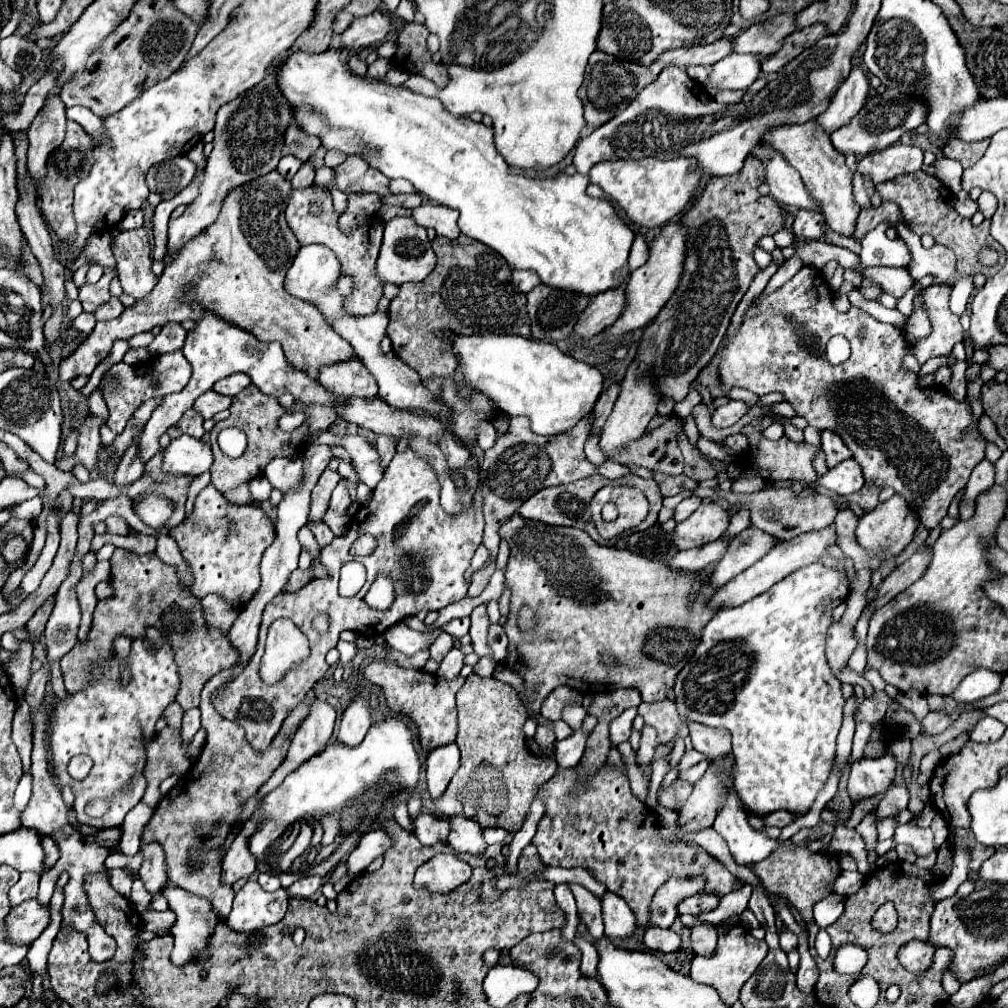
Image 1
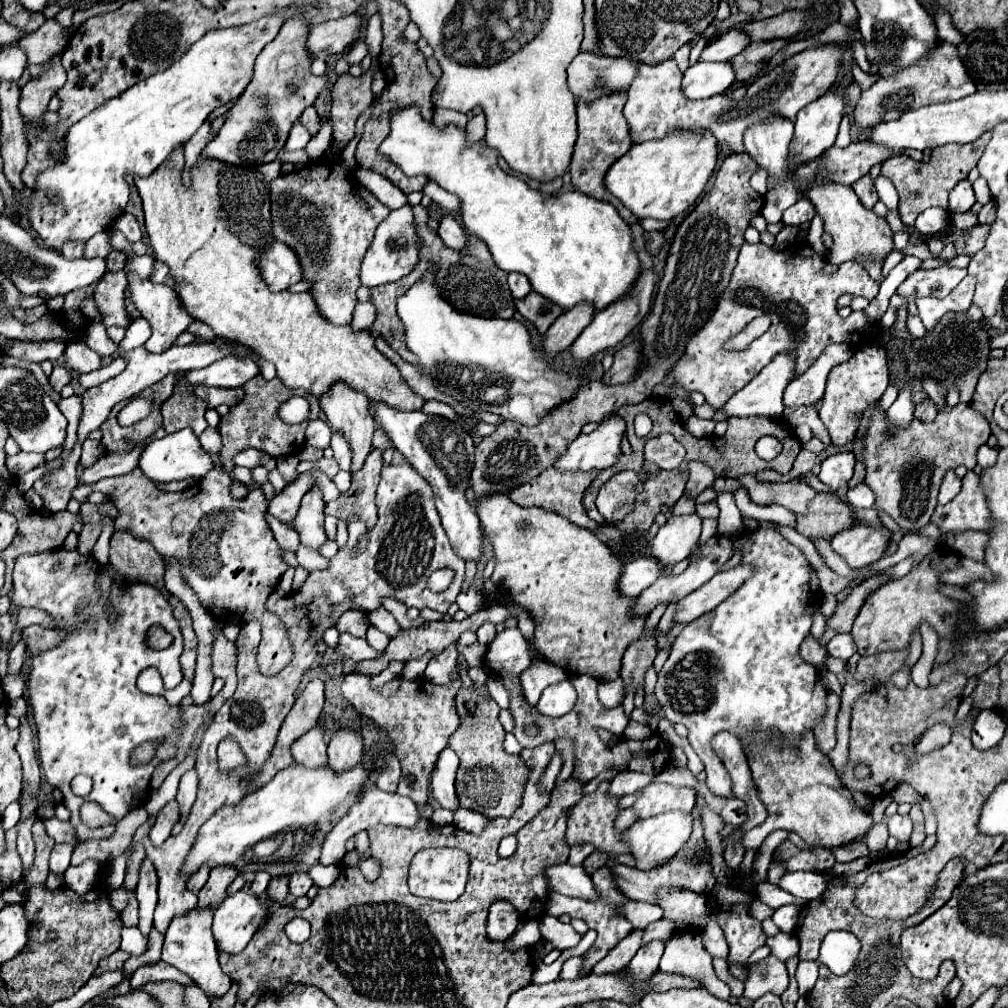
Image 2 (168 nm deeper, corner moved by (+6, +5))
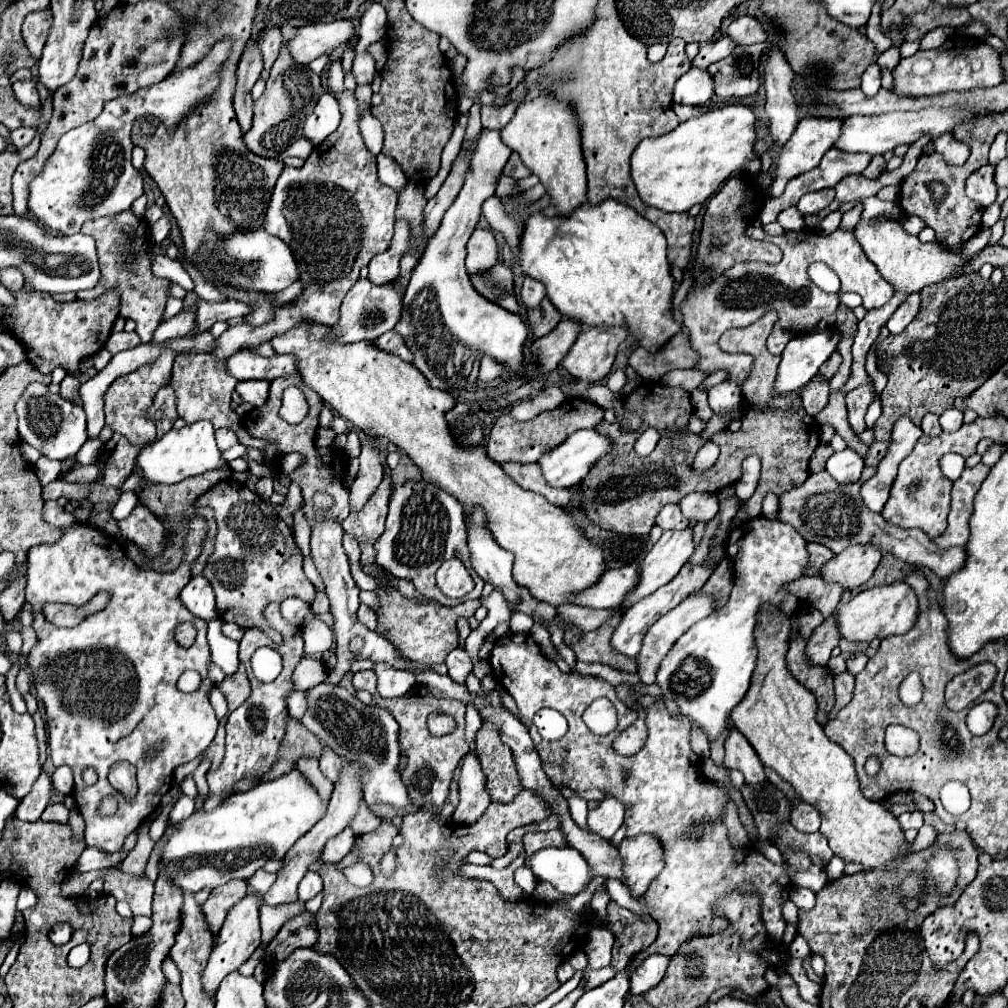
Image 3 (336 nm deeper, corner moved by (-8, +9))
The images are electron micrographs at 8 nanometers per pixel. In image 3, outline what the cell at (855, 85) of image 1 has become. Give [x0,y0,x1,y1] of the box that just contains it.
[770,117,840,197]

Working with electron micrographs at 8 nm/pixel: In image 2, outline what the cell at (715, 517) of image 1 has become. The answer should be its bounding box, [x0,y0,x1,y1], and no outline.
[652,513,702,573]

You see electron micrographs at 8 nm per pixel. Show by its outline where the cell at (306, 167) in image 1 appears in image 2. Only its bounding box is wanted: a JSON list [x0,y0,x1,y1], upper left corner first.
[306,119,332,159]

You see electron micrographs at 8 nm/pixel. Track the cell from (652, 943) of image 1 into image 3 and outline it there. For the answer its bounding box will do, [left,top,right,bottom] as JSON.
[630,955,670,995]

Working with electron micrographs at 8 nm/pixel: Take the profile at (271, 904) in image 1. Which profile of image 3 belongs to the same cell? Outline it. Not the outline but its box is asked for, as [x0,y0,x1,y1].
[202,893,260,999]

